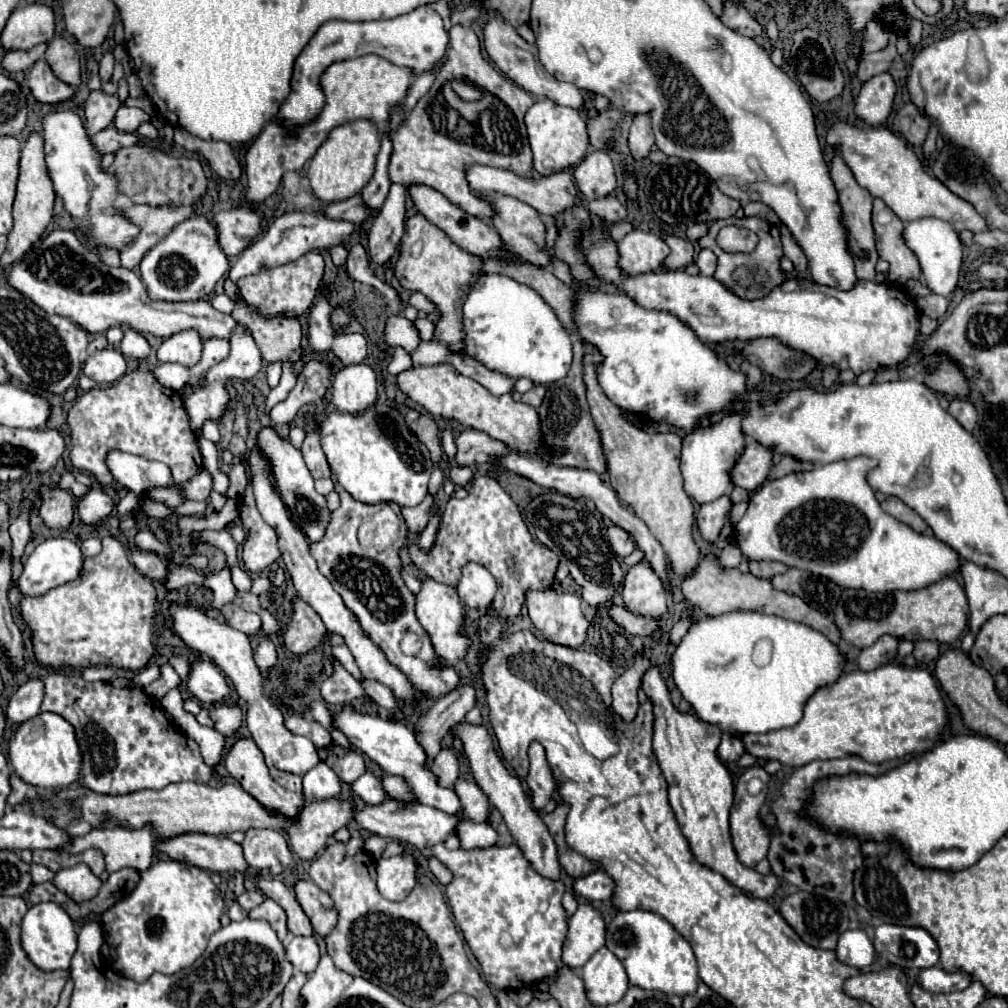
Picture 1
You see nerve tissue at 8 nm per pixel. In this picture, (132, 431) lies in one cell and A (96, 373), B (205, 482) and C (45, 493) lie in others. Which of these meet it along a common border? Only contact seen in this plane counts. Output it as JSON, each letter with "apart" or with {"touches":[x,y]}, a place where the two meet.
{"A":{"touches":[116,380]},"B":{"touches":[186,482]},"C":"apart"}

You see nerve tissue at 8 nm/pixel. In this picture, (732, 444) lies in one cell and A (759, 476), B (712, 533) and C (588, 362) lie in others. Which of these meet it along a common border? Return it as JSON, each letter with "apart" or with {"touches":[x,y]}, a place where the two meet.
{"A":{"touches":[737,462]},"B":{"touches":[715,499]},"C":{"touches":[680,471]}}

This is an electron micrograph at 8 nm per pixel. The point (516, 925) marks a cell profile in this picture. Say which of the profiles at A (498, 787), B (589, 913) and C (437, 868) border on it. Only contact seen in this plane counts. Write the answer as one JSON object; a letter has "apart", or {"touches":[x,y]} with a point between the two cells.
{"A":{"touches":[531,862]},"B":{"touches":[563,943]},"C":{"touches":[441,864]}}

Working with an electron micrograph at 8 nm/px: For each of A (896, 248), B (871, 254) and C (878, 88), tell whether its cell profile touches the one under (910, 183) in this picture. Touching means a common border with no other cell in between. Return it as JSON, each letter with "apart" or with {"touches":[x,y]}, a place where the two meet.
{"A":{"touches":[891,209]},"B":{"touches":[854,176]},"C":{"touches":[875,125]}}

